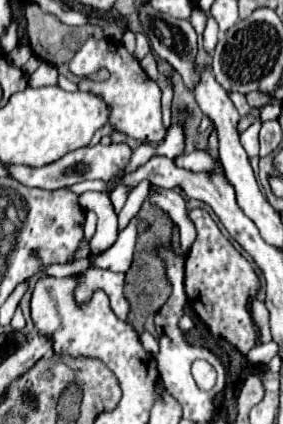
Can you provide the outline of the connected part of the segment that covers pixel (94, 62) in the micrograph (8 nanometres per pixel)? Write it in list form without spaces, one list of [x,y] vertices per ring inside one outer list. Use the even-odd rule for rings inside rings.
[[[89,38],[85,46],[71,58],[69,72],[81,78],[79,90],[91,92],[107,104],[109,124],[113,128],[141,142],[161,142],[165,138],[167,130],[161,122],[161,88],[145,74],[145,70],[139,66],[139,60],[129,54],[121,42]],[[101,68],[109,70],[109,80],[91,82],[87,76]]]

